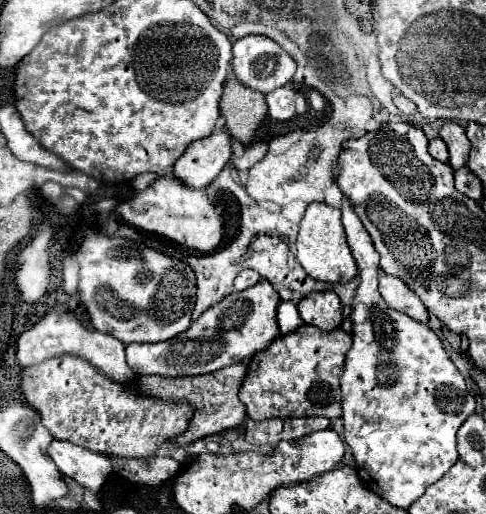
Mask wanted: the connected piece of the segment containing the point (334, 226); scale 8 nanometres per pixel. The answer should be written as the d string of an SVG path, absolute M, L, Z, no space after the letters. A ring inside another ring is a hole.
M311 203L307 207L307 211L299 223L297 259L313 279L345 283L357 275L357 265L355 265L355 259L353 259L349 245L347 245L339 207L333 207L327 203Z

